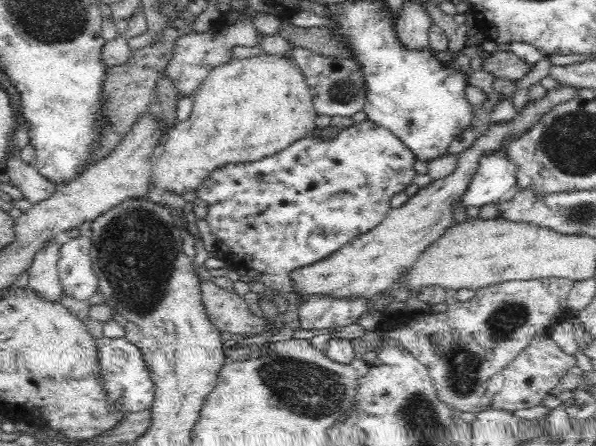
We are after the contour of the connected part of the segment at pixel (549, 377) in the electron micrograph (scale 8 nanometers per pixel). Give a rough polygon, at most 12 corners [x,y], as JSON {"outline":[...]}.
{"outline":[[537,337],[485,397],[511,413],[551,395],[575,357]]}

